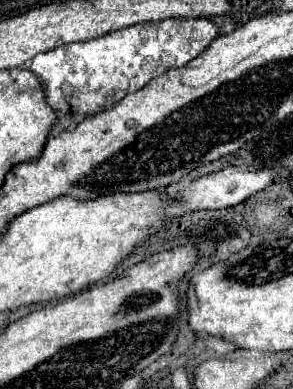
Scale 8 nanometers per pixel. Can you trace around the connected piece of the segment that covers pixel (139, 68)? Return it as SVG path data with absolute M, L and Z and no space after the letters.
M206 18L142 22L100 38L64 44L60 48L36 54L30 62L30 70L38 76L46 102L52 106L52 110L90 116L98 110L114 106L128 92L140 90L148 80L164 74L166 70L186 66L216 36L218 26Z

